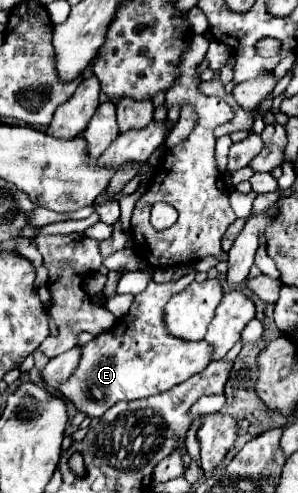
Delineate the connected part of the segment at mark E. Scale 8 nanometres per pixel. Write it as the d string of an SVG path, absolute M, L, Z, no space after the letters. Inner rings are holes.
M194 273L162 285L150 281L148 287L134 297L130 311L120 317L108 333L100 333L90 343L80 345L80 365L68 381L58 385L58 395L76 405L76 409L90 419L96 419L118 401L134 401L164 393L206 369L212 357L212 347L206 345L206 341L180 341L168 335L162 321L168 299L174 293L184 291L192 281Z

